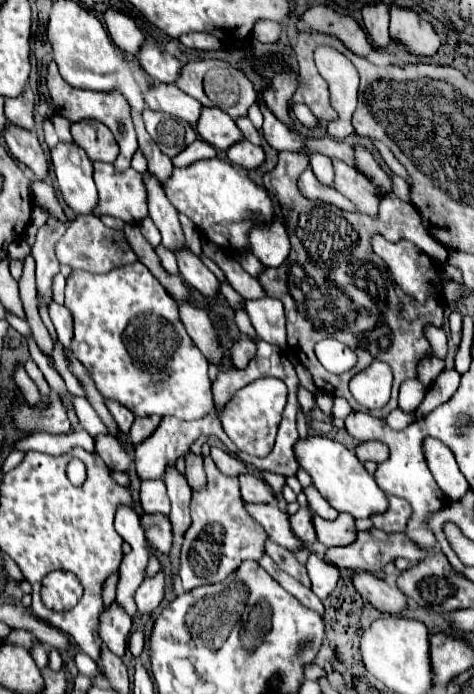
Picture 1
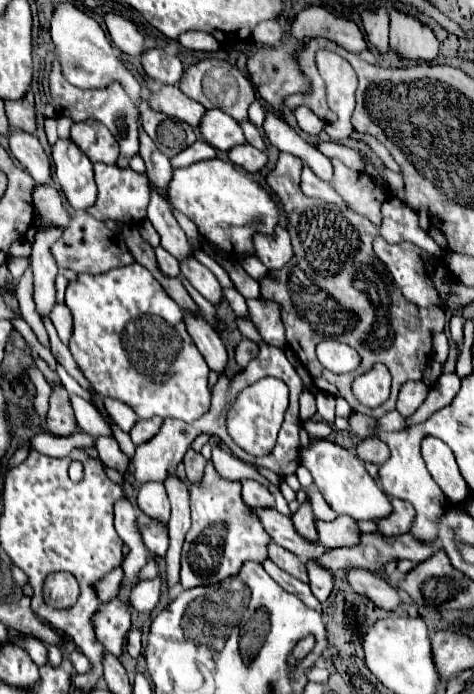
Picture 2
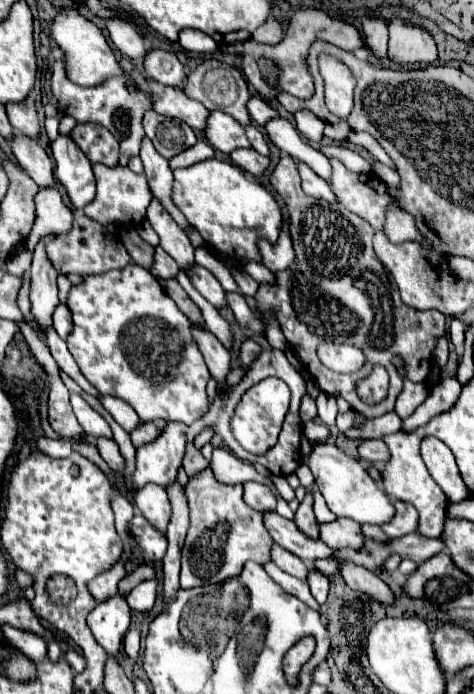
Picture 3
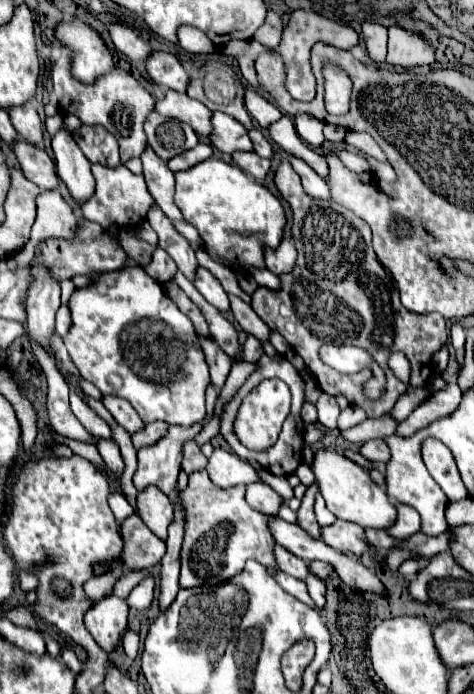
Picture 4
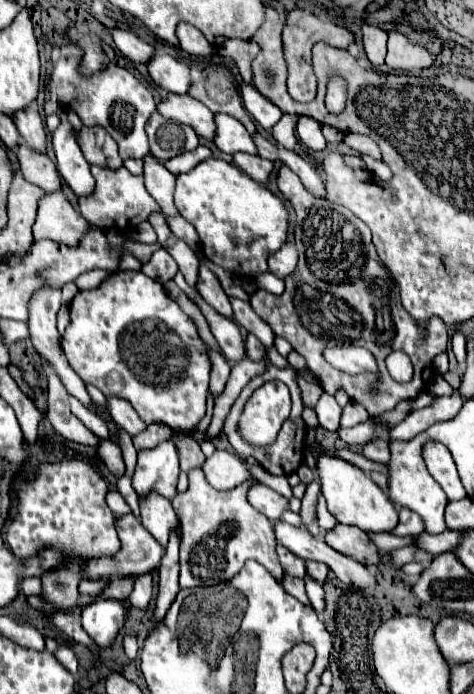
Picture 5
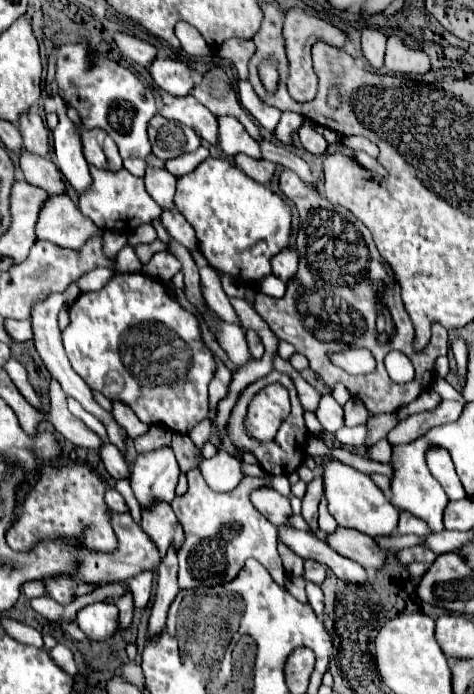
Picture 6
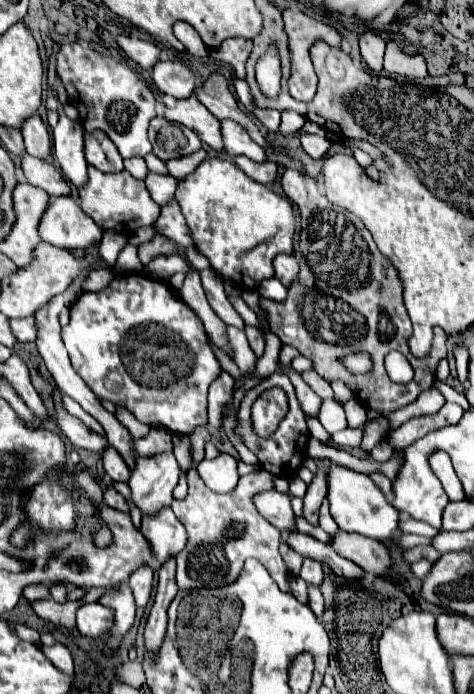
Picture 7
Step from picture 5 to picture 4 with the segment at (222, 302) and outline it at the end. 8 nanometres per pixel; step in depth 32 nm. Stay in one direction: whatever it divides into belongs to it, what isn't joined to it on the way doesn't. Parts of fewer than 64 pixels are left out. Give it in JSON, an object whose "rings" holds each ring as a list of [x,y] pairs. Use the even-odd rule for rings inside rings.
{"rings":[[[198,268],[194,286],[196,286],[196,290],[198,290],[214,308],[218,308],[220,312],[228,312],[228,310],[230,310],[228,296],[226,296],[224,288],[220,286],[220,282],[216,280],[216,276],[214,276],[210,270]]]}

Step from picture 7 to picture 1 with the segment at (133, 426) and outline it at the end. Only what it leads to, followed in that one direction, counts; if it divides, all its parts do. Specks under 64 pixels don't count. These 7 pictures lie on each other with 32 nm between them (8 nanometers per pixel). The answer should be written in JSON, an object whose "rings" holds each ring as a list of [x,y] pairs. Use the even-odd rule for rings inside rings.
{"rings":[[[106,400],[106,408],[108,408],[110,414],[114,416],[118,428],[124,430],[124,432],[128,432],[130,426],[132,426],[132,422],[134,422],[134,418],[136,418],[136,416],[132,414],[132,410],[128,410],[124,404],[120,404],[120,402],[116,402],[116,400]]]}

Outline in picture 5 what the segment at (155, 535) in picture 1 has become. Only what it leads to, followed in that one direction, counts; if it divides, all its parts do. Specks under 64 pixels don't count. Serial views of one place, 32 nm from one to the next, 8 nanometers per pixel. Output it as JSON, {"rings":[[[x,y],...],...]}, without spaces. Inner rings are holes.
{"rings":[[[126,514],[126,516],[116,518],[114,524],[116,524],[116,532],[118,532],[118,538],[120,538],[120,544],[122,544],[118,554],[114,554],[112,558],[92,558],[92,562],[88,562],[88,566],[84,566],[86,578],[88,580],[126,578],[126,576],[136,576],[136,574],[144,574],[144,572],[152,572],[154,568],[158,568],[160,558],[164,554],[164,548],[152,538],[152,534],[148,534],[148,530],[144,530],[140,520],[134,518],[132,514]]]}

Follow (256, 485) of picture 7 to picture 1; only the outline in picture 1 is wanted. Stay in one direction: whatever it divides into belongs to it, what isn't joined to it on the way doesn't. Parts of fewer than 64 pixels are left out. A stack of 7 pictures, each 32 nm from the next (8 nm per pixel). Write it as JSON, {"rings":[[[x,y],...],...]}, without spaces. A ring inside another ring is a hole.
{"rings":[[[204,458],[206,488],[192,490],[192,526],[188,528],[182,544],[180,558],[180,580],[184,590],[192,590],[204,584],[224,582],[244,560],[260,560],[264,556],[264,542],[268,534],[264,528],[244,510],[244,500],[240,496],[238,478],[224,476],[212,458]]]}

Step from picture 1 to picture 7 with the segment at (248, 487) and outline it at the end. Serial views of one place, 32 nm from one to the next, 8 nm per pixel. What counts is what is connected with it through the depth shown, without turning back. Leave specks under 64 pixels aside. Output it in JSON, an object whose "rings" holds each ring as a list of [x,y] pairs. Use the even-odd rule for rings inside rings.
{"rings":[[[276,490],[262,492],[254,498],[258,512],[280,532],[294,532],[296,530],[296,516],[290,508],[290,498]]]}

